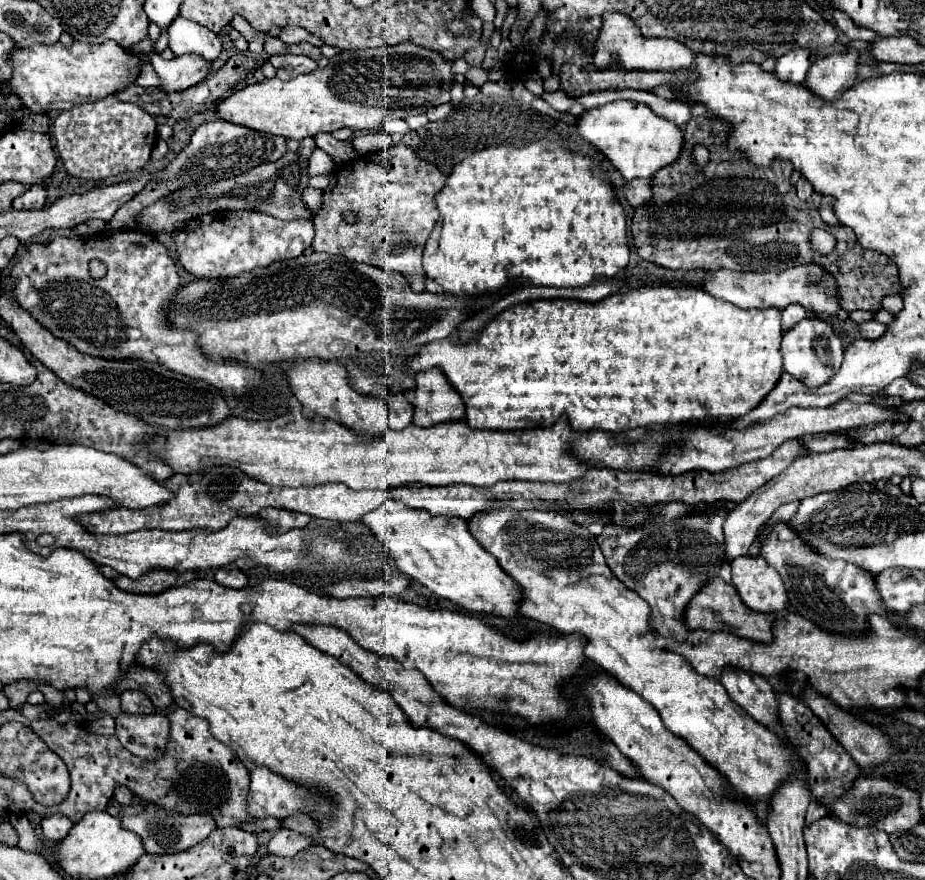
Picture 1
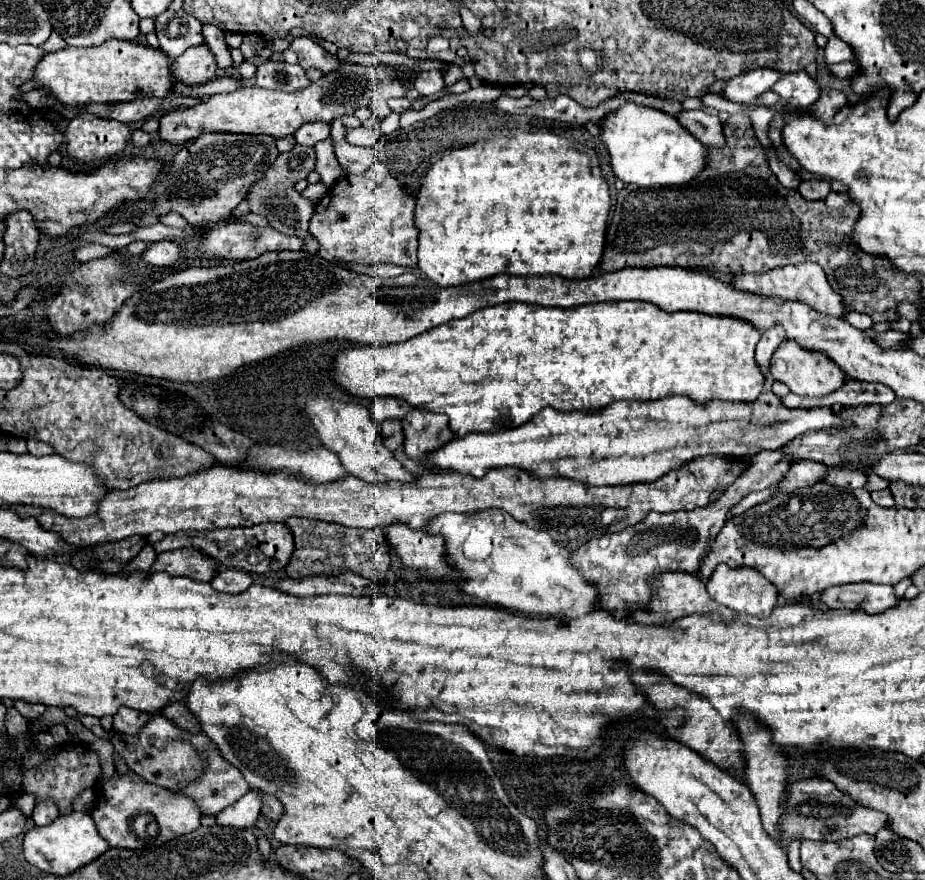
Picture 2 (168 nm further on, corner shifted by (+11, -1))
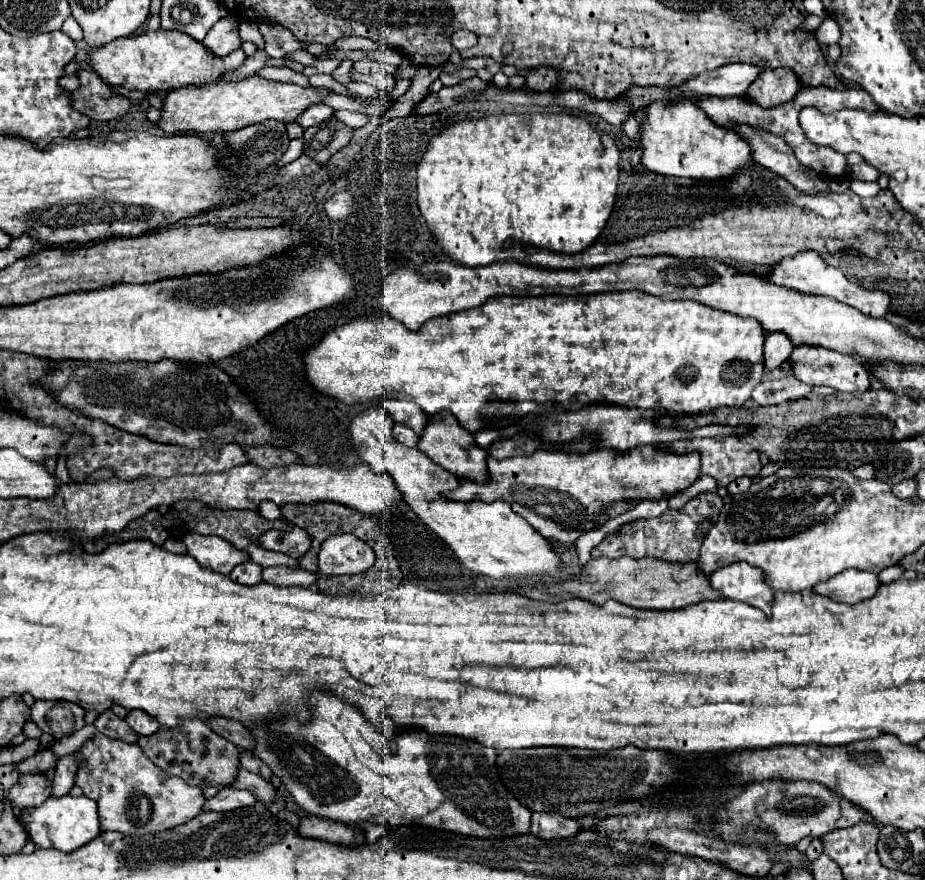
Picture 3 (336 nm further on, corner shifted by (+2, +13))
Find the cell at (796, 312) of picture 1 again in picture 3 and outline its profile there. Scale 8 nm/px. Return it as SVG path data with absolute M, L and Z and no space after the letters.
M769 333L765 339L765 367L775 369L789 359L793 343L785 333Z

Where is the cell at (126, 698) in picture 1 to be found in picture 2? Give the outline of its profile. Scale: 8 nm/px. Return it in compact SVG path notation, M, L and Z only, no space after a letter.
M120 707L118 713L114 715L114 731L124 733L124 735L138 735L140 729L148 723L150 715L130 709L130 707Z

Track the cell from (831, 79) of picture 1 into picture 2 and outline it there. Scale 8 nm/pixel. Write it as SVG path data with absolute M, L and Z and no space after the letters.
M804 71L782 75L774 83L772 91L776 95L780 95L780 99L784 99L790 107L800 107L800 109L808 109L820 97L820 85L818 85L818 81L812 79Z

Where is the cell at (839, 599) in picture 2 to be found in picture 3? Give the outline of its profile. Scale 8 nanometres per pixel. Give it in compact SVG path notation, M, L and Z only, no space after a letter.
M847 569L847 571L841 571L837 577L831 577L829 581L815 585L813 591L839 603L859 603L859 601L865 601L865 597L867 599L873 597L879 587L881 587L881 581L875 573Z

